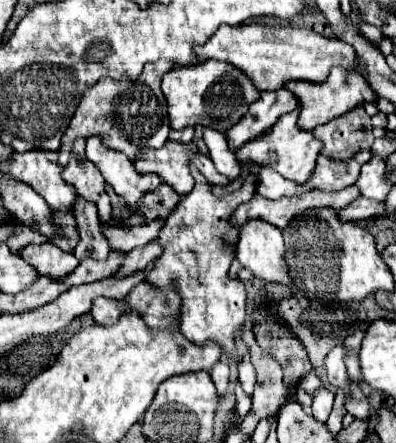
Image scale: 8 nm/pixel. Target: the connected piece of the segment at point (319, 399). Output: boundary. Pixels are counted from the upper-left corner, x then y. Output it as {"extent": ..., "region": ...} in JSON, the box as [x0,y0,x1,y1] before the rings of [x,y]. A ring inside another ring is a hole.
{"extent":[312,389,334,423],"region":[[[318,389],[314,391],[314,403],[312,403],[312,415],[316,421],[326,423],[334,403],[334,393],[330,389]]]}

